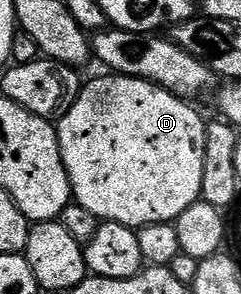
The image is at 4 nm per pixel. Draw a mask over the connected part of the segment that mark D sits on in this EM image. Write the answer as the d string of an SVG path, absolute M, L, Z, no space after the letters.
M103 75L96 81L91 81L79 90L79 98L69 107L66 115L58 118L57 132L59 134L59 150L65 163L65 171L71 180L71 191L74 200L85 211L93 211L93 215L99 217L100 222L116 221L122 225L128 225L130 229L138 231L143 225L153 223L174 223L190 205L195 204L201 197L201 171L205 167L205 139L207 138L208 122L194 109L194 104L188 103L182 97L175 97L168 89L162 89L153 81L142 81L136 77L121 77L118 75Z

